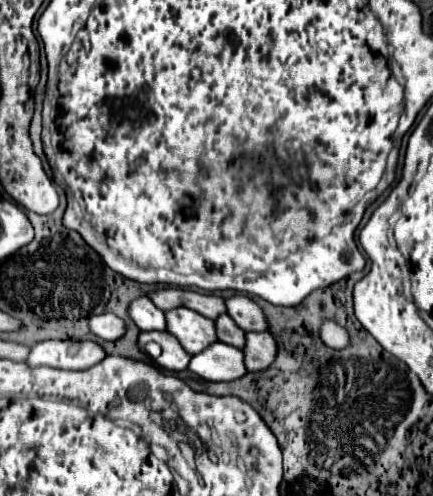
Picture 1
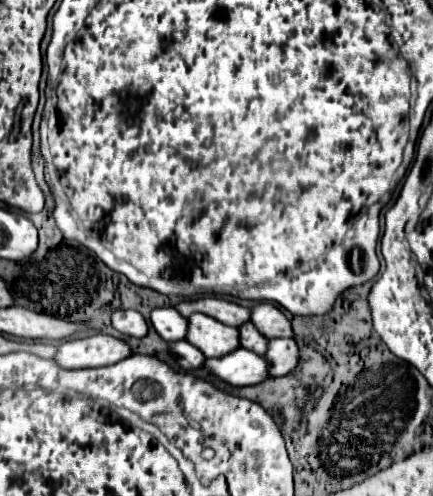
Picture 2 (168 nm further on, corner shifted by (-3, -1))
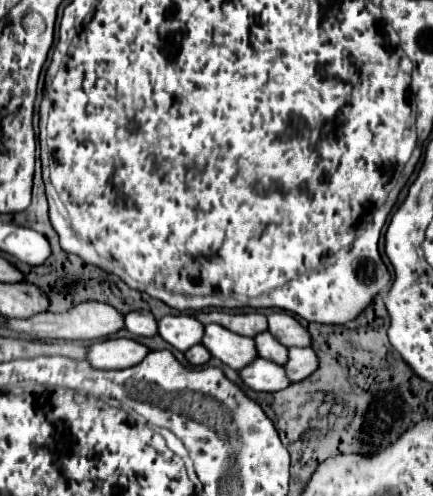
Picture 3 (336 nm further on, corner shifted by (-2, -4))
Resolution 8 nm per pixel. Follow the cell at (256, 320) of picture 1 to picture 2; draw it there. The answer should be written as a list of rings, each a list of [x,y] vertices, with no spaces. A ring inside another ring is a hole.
[[[272,303],[252,305],[250,307],[250,321],[268,339],[272,339],[272,337],[292,337],[290,321]]]

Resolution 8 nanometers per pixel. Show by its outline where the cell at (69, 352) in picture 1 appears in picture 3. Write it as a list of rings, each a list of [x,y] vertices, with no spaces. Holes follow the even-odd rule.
[[[111,338],[89,346],[87,360],[95,368],[103,370],[117,370],[117,368],[131,368],[139,364],[149,354],[149,348],[131,338]]]

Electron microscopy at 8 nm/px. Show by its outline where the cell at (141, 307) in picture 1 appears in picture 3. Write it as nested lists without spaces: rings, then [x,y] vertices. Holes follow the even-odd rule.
[[[169,314],[159,320],[159,336],[181,352],[199,344],[203,338],[203,330],[205,326],[189,314]]]

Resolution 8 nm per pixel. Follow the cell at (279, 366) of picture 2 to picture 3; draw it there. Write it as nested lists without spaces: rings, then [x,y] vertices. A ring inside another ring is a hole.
[[[289,348],[289,362],[285,364],[285,372],[291,382],[309,378],[309,374],[315,372],[315,366],[319,366],[319,358],[311,348]]]

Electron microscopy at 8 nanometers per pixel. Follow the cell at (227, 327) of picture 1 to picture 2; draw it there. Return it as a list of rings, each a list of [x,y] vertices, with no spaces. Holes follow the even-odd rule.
[[[244,323],[244,325],[238,329],[238,333],[240,333],[240,345],[242,345],[244,349],[250,349],[250,351],[254,351],[254,353],[258,353],[258,355],[264,355],[264,353],[266,353],[268,339],[266,339],[264,335],[260,335],[258,329],[256,329],[252,323]]]

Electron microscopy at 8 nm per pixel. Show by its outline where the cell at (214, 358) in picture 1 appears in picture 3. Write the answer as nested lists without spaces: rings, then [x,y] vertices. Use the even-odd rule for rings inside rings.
[[[257,358],[253,364],[243,368],[239,374],[243,382],[257,392],[279,392],[291,386],[291,380],[287,378],[283,366],[271,360],[263,360],[263,358]]]

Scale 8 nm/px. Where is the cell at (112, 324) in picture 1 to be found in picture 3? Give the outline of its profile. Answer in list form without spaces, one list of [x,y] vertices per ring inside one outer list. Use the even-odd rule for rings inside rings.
[[[129,312],[125,316],[125,328],[135,336],[155,336],[157,334],[157,320],[151,312]]]

